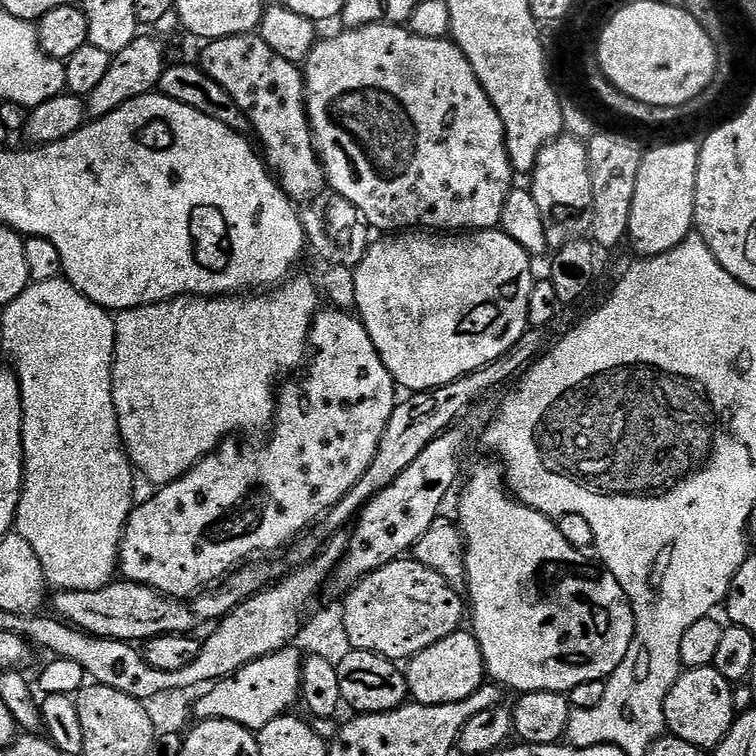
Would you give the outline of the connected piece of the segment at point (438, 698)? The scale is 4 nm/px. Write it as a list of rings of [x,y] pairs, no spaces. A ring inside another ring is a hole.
[[[468,630],[450,634],[442,638],[442,642],[434,642],[434,646],[426,646],[426,650],[407,661],[406,675],[408,695],[417,704],[462,702],[462,698],[470,698],[470,694],[474,694],[474,690],[486,682],[482,650],[475,635]]]

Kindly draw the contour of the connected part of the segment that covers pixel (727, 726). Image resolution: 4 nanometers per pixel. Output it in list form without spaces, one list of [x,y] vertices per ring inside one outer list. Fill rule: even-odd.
[[[714,667],[689,668],[681,671],[674,686],[666,694],[664,723],[671,735],[705,750],[714,750],[728,737],[728,732],[738,719],[735,710],[733,681],[722,678]]]

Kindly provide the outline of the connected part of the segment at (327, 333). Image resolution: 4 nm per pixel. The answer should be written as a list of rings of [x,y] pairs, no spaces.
[[[328,306],[317,311],[316,319],[312,321],[310,344],[316,353],[311,353],[310,363],[307,365],[308,377],[301,384],[285,383],[279,389],[276,402],[276,415],[267,433],[265,444],[251,444],[248,438],[229,438],[214,449],[208,456],[202,457],[193,468],[182,478],[174,482],[157,487],[156,492],[145,504],[137,503],[124,527],[124,536],[120,540],[120,554],[118,557],[118,572],[125,580],[133,580],[136,584],[145,584],[157,588],[165,596],[177,598],[191,598],[205,586],[215,585],[230,572],[236,571],[241,564],[251,561],[257,554],[272,554],[279,548],[287,549],[297,538],[305,535],[312,523],[319,521],[338,501],[366,474],[370,462],[374,462],[374,454],[378,450],[378,442],[382,442],[382,434],[390,422],[390,414],[394,414],[398,403],[398,385],[396,379],[386,370],[386,362],[374,350],[374,342],[370,342],[370,334],[366,326],[360,321],[359,315],[348,310],[341,310],[335,306]]]

